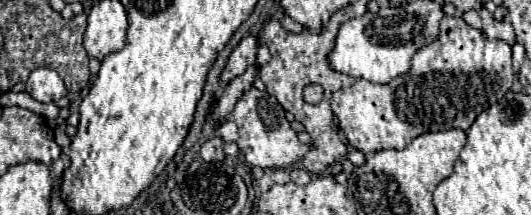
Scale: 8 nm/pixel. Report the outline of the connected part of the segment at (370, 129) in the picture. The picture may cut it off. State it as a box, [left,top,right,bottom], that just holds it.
[332,16,514,154]

